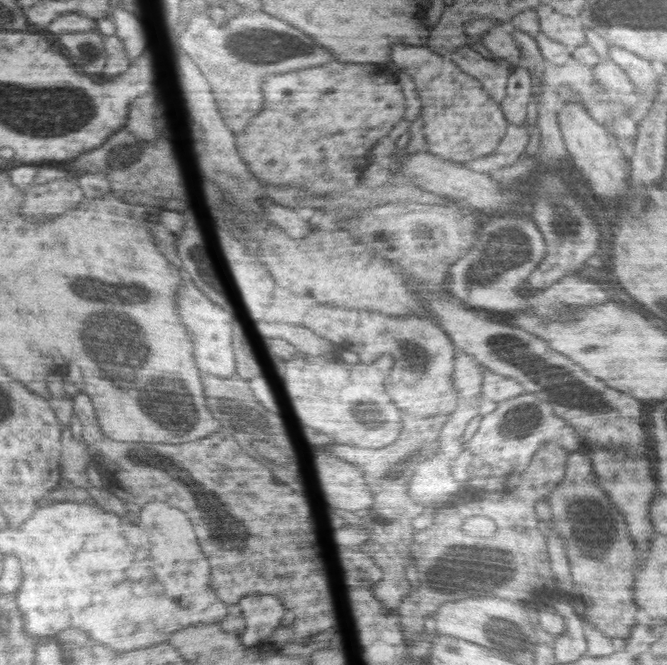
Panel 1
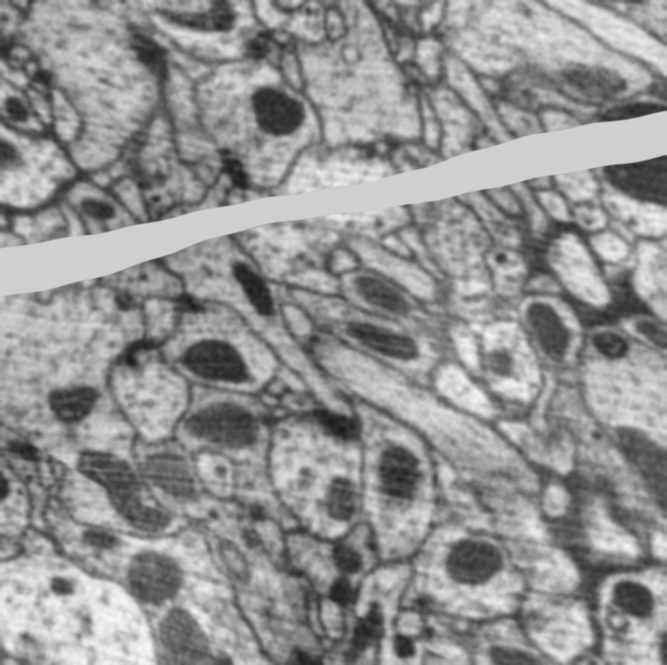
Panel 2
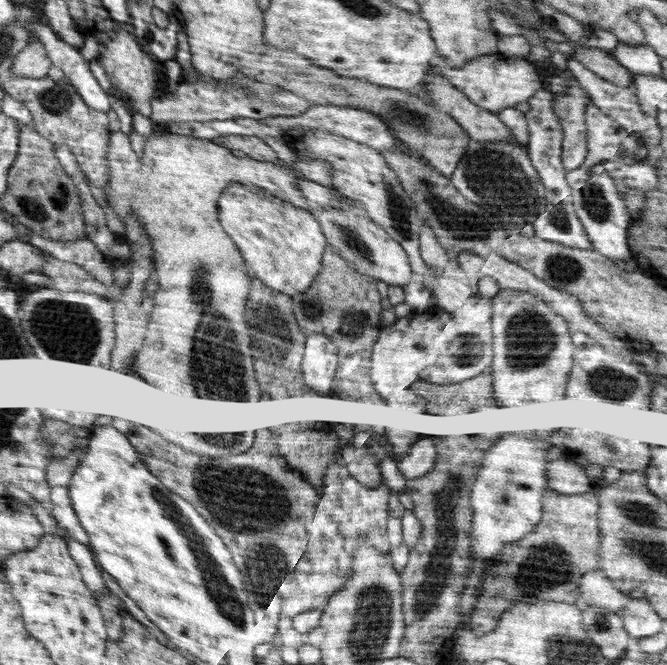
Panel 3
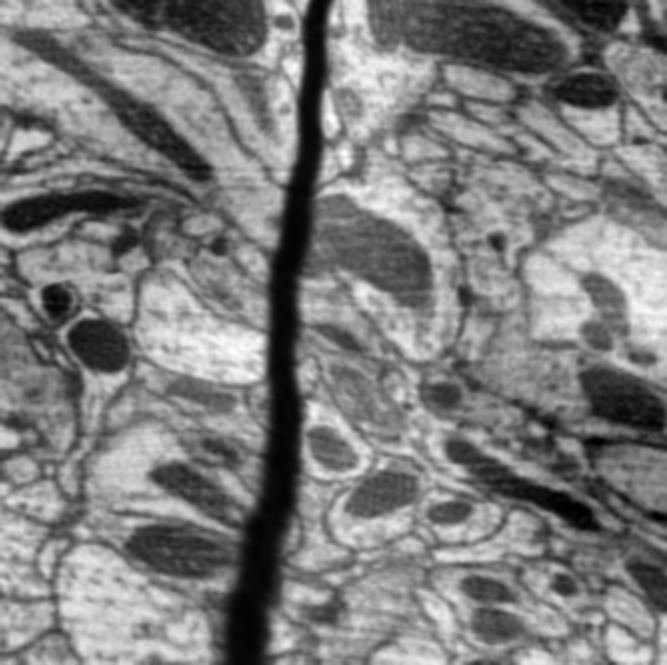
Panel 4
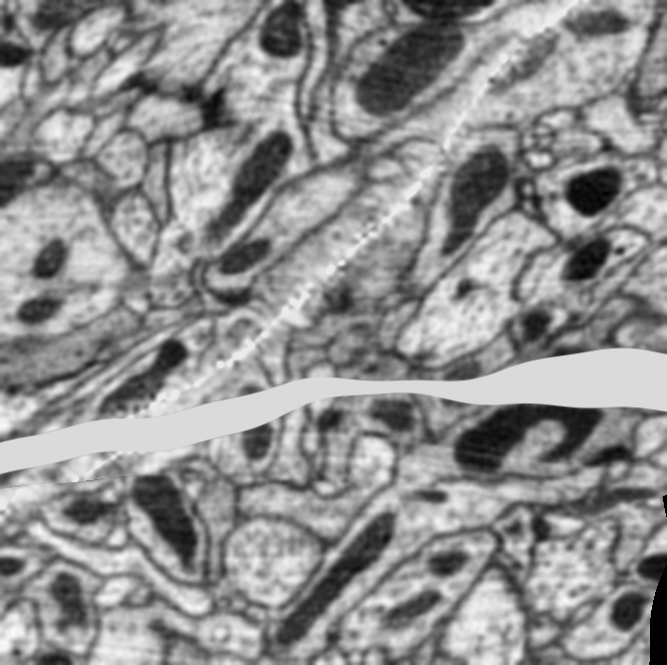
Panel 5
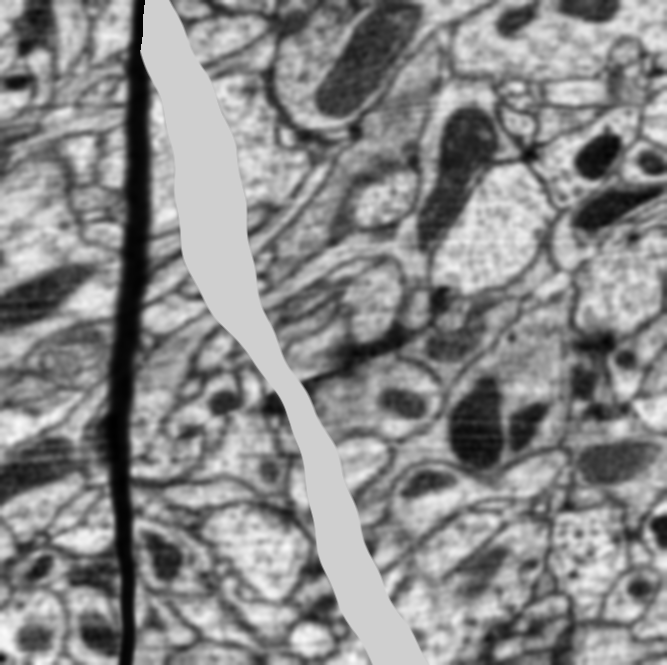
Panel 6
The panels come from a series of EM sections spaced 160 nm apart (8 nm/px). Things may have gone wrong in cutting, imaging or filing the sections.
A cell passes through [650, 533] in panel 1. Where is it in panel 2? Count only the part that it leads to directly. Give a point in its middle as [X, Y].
[561, 625]

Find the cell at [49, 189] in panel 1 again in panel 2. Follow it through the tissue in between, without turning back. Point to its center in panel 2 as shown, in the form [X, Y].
[34, 229]

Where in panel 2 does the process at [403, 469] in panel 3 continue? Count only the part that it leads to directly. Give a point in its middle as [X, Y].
[331, 614]

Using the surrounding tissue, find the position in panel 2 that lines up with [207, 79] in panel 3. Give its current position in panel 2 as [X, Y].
[106, 168]

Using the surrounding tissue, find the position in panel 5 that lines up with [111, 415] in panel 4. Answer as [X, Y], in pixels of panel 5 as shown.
[518, 438]

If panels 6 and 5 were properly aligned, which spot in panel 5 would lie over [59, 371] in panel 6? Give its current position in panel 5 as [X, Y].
[91, 349]

